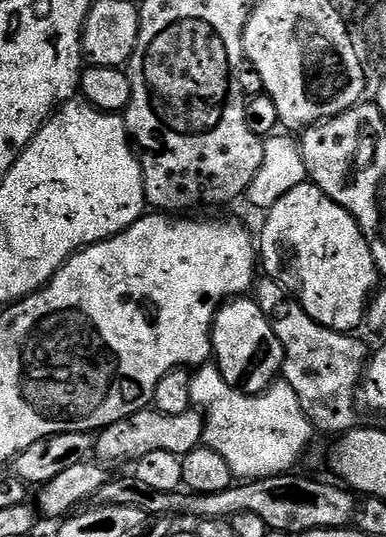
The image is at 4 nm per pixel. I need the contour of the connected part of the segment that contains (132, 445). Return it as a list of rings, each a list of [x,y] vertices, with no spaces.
[[[147,407],[136,415],[128,415],[128,419],[120,419],[120,423],[112,423],[107,429],[101,430],[94,438],[94,457],[106,467],[118,465],[121,461],[133,463],[151,451],[172,451],[172,455],[184,458],[202,445],[205,426],[205,416],[194,407],[184,415],[175,417]]]

